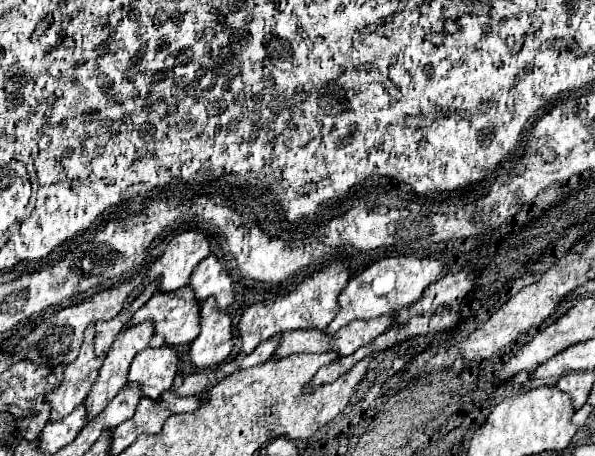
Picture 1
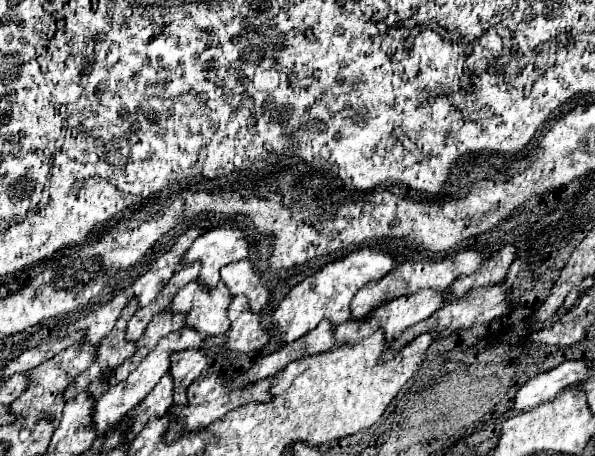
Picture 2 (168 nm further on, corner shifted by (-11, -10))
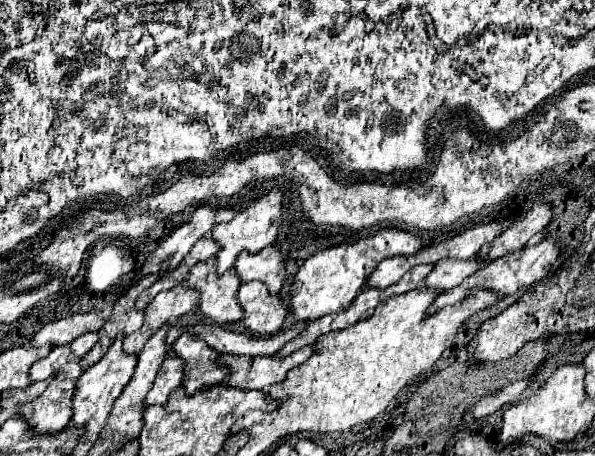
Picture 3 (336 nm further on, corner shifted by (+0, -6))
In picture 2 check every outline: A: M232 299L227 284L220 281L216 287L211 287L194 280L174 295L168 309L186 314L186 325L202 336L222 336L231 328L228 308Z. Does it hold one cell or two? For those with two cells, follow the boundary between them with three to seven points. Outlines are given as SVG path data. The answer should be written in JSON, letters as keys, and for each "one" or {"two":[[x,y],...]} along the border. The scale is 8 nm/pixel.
{"A":"one"}

